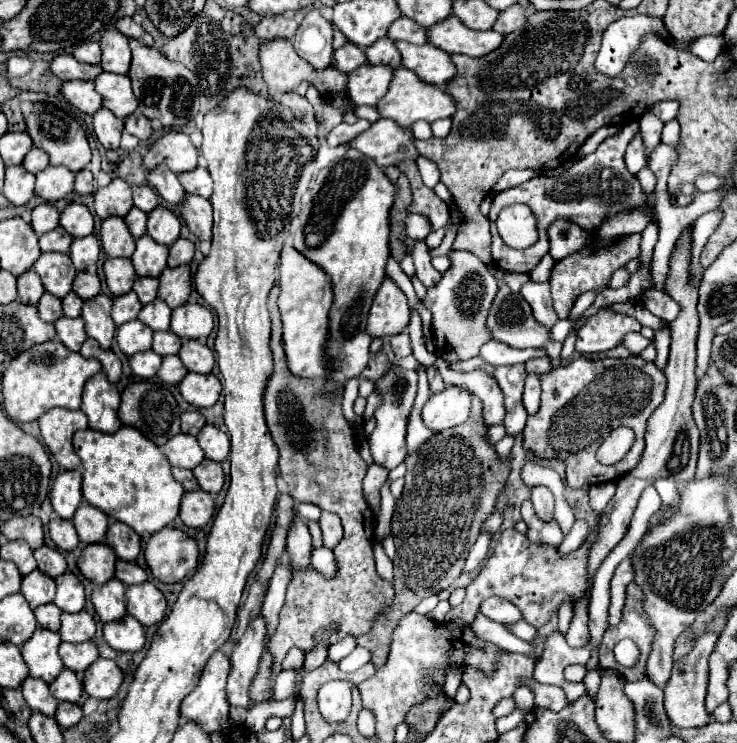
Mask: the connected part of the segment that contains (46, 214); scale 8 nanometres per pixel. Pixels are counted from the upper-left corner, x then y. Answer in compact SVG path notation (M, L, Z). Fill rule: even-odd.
M40 204L40 206L36 206L34 210L32 210L32 228L34 228L34 232L38 234L38 236L42 236L42 234L46 234L48 230L52 230L52 228L56 228L58 226L58 220L60 220L60 212L54 208L54 206L50 206L50 204Z

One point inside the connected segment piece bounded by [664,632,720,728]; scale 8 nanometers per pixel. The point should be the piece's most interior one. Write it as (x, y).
(684, 694)

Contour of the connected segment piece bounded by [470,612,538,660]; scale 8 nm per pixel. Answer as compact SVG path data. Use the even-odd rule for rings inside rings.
M480 612L476 614L476 618L474 618L474 622L472 622L470 626L472 626L472 630L476 632L476 636L482 638L482 640L490 640L490 642L498 644L498 646L504 648L504 650L518 652L518 654L526 654L526 656L532 656L534 660L538 660L536 654L534 654L534 646L532 646L532 644L520 640L520 638L514 636L510 630L506 630L502 624L496 624L496 622L488 620L488 618L482 616Z

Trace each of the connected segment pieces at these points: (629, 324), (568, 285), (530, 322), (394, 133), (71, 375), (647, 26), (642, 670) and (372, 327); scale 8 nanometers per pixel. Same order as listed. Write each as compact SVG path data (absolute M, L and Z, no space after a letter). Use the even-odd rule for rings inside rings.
M600 310L596 316L590 316L578 332L576 352L592 354L618 346L628 332L639 332L642 325L633 317L615 313L612 310Z
M632 234L628 240L618 242L616 246L596 246L592 248L584 248L582 252L576 252L564 260L560 260L554 268L552 268L552 276L550 276L550 284L552 284L552 300L554 300L554 310L558 314L558 318L568 318L568 312L574 304L574 300L588 292L588 290L598 290L608 286L612 274L622 268L628 260L638 258L640 254L640 234Z
M506 284L500 286L500 290L498 290L498 294L496 294L494 302L492 302L492 308L488 312L488 332L492 332L492 340L498 340L498 342L508 344L512 348L538 348L538 346L546 346L548 356L552 360L560 358L562 344L560 342L550 342L550 330L540 326L534 320L528 302L520 294L514 294Z
M388 118L374 122L366 132L358 134L350 146L374 158L380 168L396 166L400 160L416 160L420 156L414 146L412 130L400 128L400 124Z
M44 342L32 346L30 350L22 352L18 358L10 362L2 378L2 394L4 394L4 410L16 422L32 422L38 420L50 408L80 408L82 390L88 378L102 370L98 360L84 358L78 352L64 348L60 342Z
M636 14L612 22L602 36L602 48L598 52L595 67L603 74L617 76L646 32L654 32L664 38L668 36L660 18Z
M634 582L628 586L626 592L626 604L624 604L624 616L622 622L616 628L610 628L600 644L600 668L608 670L608 668L616 668L628 682L646 678L646 660L652 652L652 636L656 632L652 632L652 624L648 624L648 616L644 616L644 608L642 608L642 592L640 586L636 586ZM622 638L630 638L636 642L636 646L640 648L640 662L636 664L636 668L622 668L618 666L618 662L614 662L614 654L612 648L622 640Z
M386 278L372 302L366 332L372 338L390 338L404 332L408 322L410 308L406 296L390 278Z

